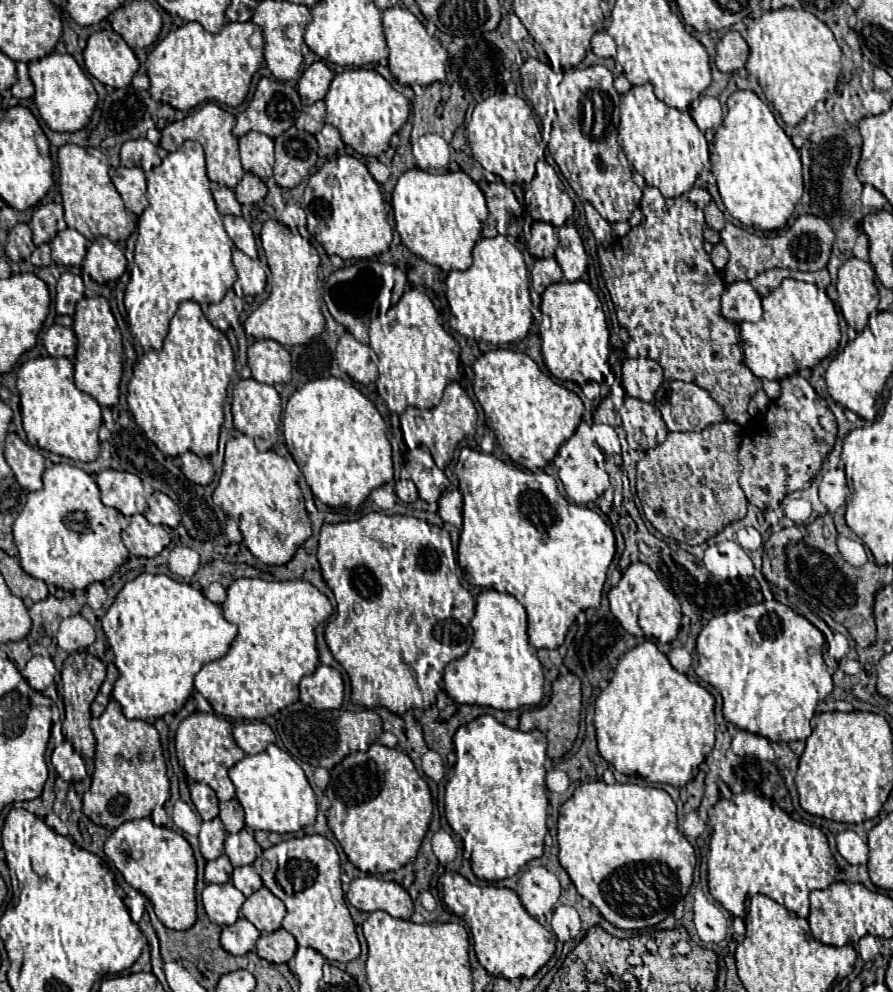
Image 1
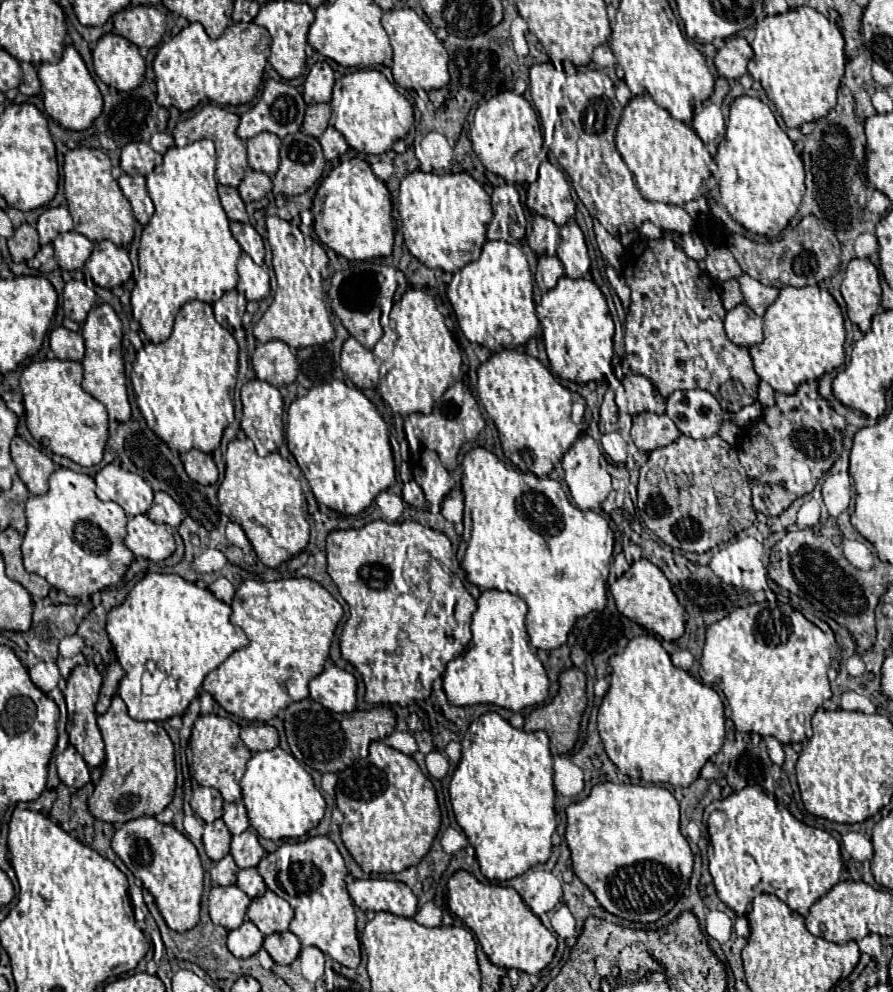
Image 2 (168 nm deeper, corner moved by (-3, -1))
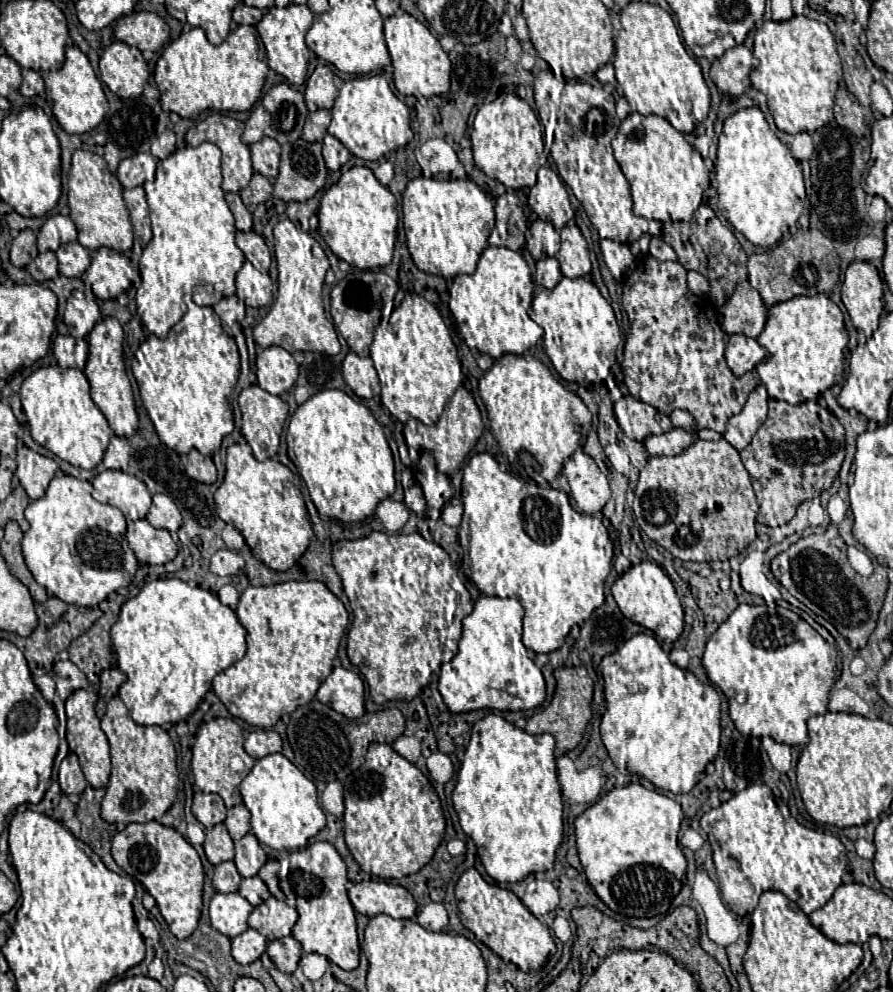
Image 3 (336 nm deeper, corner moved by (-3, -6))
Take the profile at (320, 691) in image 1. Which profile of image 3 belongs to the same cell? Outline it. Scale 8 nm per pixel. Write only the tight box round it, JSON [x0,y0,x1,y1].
[317,667,365,719]

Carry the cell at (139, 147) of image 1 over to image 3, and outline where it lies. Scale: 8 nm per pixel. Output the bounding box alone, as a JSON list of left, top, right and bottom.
[117,153,158,187]

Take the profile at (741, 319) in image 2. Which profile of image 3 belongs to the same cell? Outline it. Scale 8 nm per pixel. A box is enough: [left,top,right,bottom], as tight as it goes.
[725,337,767,377]

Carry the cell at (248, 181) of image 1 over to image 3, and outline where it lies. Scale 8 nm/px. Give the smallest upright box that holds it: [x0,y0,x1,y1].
[241,173,273,207]

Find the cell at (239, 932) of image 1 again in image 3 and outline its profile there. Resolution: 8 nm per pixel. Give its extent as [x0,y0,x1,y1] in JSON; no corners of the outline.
[231,929,267,965]

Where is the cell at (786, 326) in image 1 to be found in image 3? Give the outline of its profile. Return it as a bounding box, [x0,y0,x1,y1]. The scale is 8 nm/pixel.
[757,295,849,405]

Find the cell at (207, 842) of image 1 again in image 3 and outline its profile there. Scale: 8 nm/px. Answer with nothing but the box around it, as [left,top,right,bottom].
[203,823,233,865]

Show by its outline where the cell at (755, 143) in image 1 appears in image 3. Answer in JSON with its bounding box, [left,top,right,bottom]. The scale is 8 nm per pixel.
[715,107,805,247]

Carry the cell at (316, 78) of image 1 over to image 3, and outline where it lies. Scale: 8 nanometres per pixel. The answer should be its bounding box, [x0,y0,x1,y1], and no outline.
[305,65,337,113]

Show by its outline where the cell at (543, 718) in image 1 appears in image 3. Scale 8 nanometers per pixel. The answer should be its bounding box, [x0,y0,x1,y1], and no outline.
[527,667,593,755]

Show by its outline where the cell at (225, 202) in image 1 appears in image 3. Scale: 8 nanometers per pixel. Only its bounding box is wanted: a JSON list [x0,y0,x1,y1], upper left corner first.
[225,193,253,233]

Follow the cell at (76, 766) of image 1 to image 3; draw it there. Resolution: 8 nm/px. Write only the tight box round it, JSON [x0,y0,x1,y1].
[59,753,87,795]

